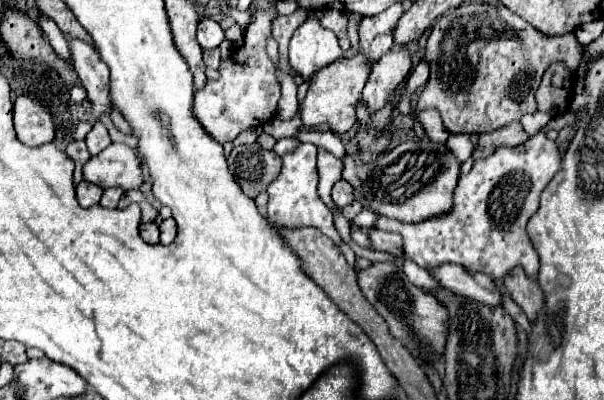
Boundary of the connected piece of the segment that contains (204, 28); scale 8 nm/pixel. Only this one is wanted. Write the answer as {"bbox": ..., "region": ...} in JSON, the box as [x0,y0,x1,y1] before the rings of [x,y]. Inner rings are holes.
{"bbox":[198,18,224,50],"region":[[[202,18],[198,24],[198,42],[204,50],[214,50],[224,40],[224,30],[212,18]]]}

